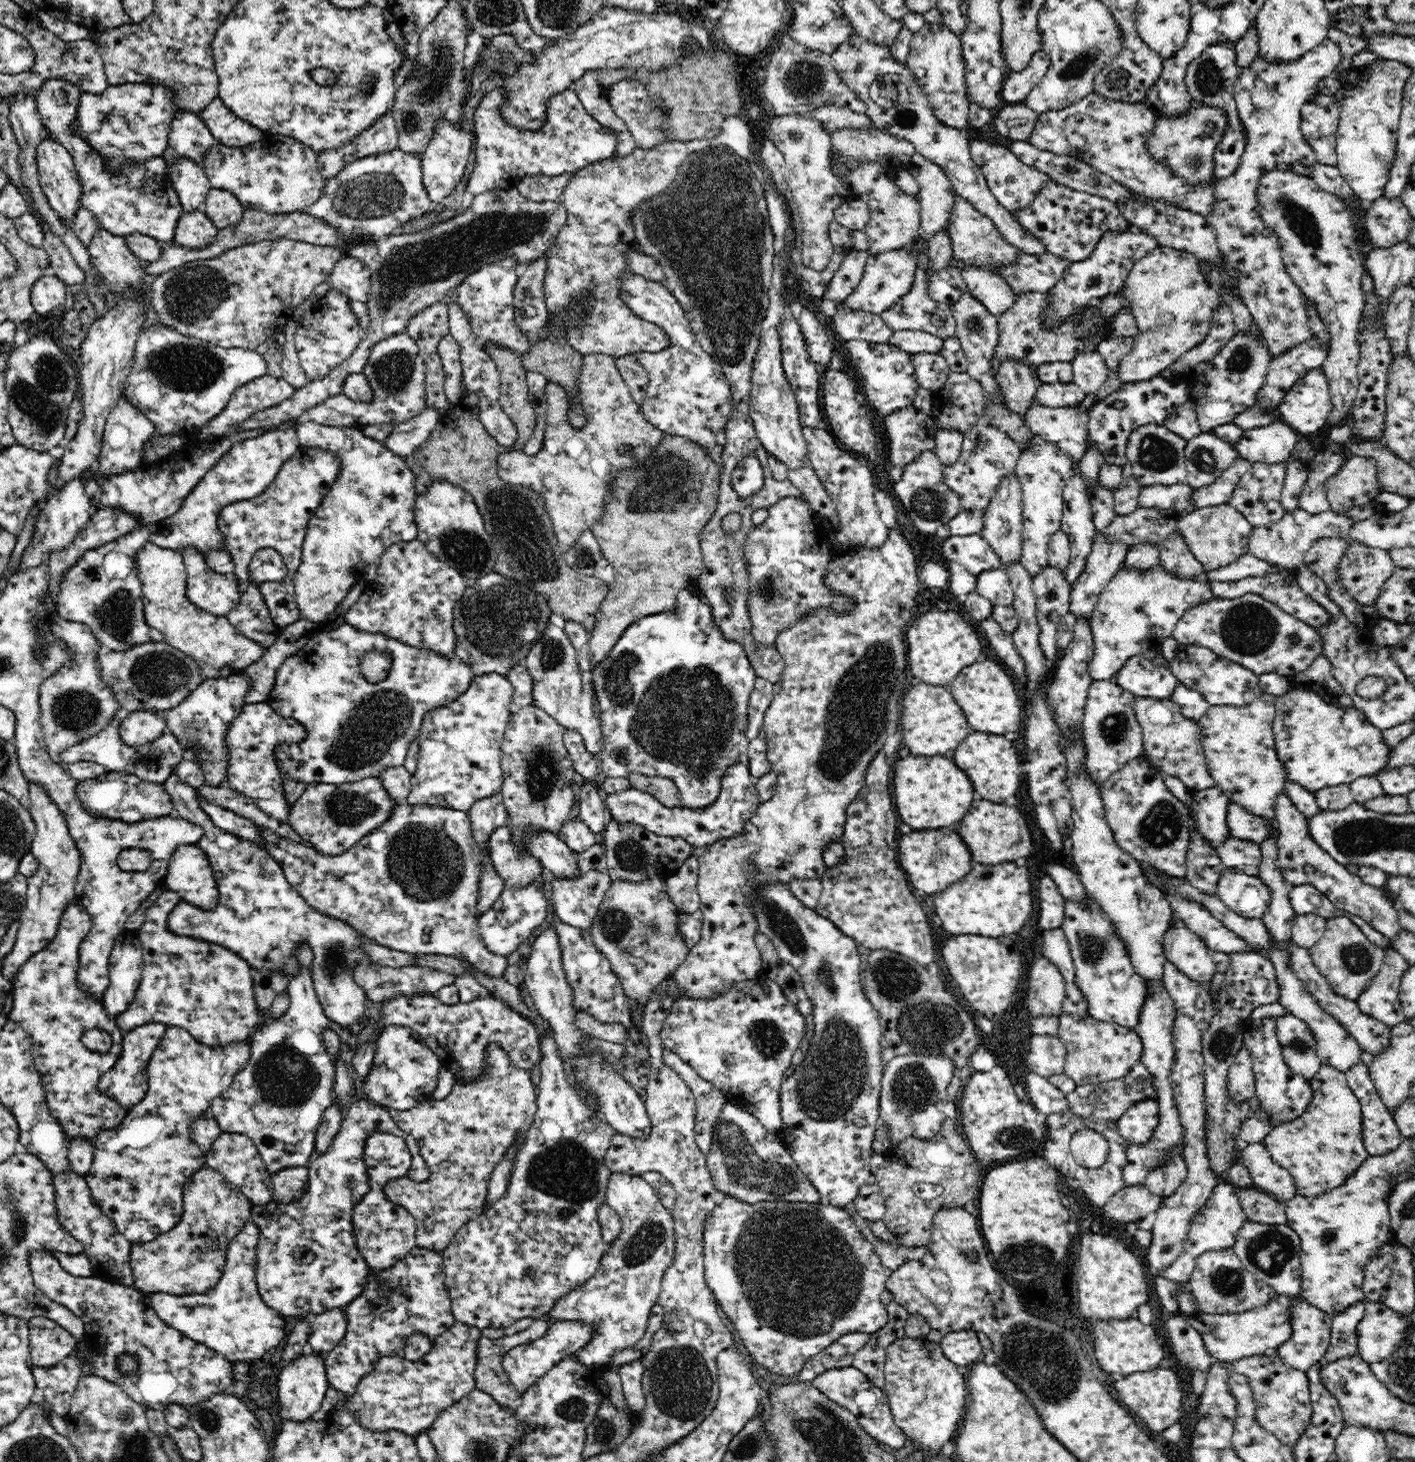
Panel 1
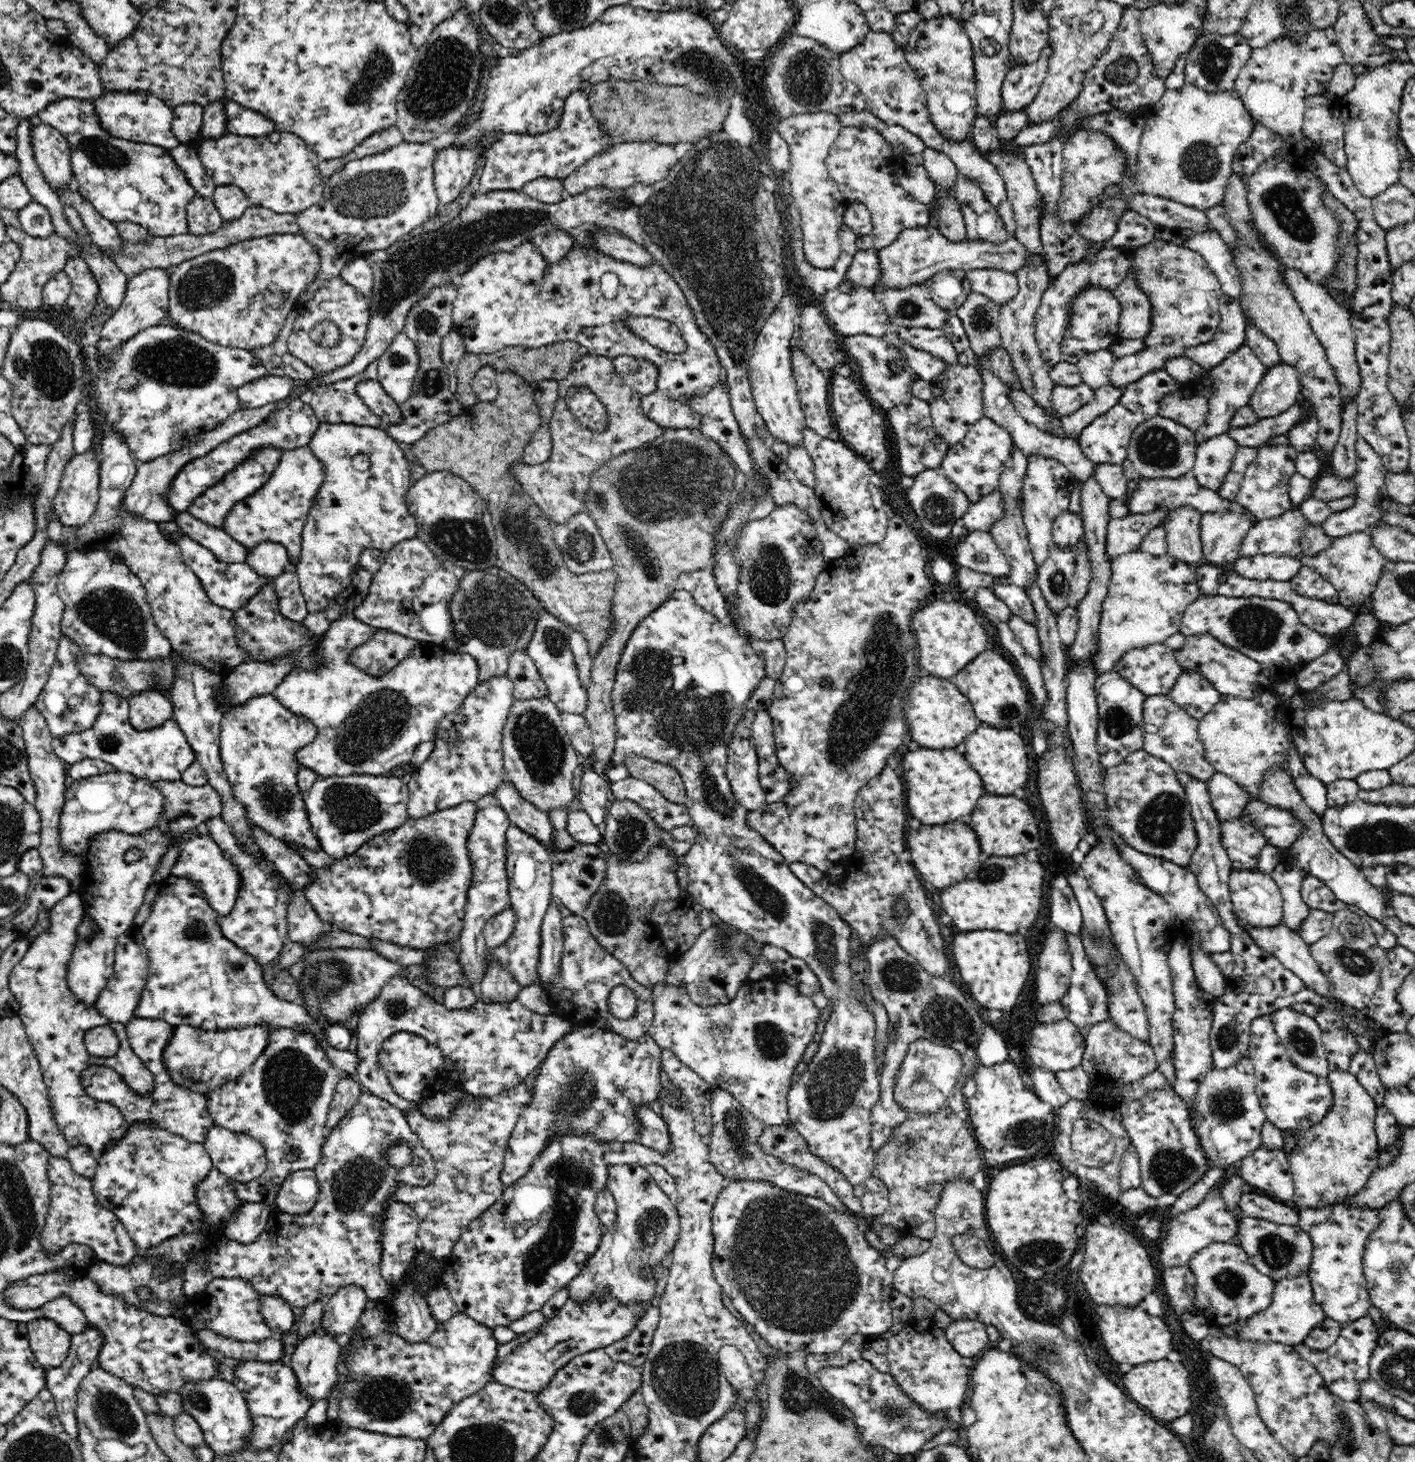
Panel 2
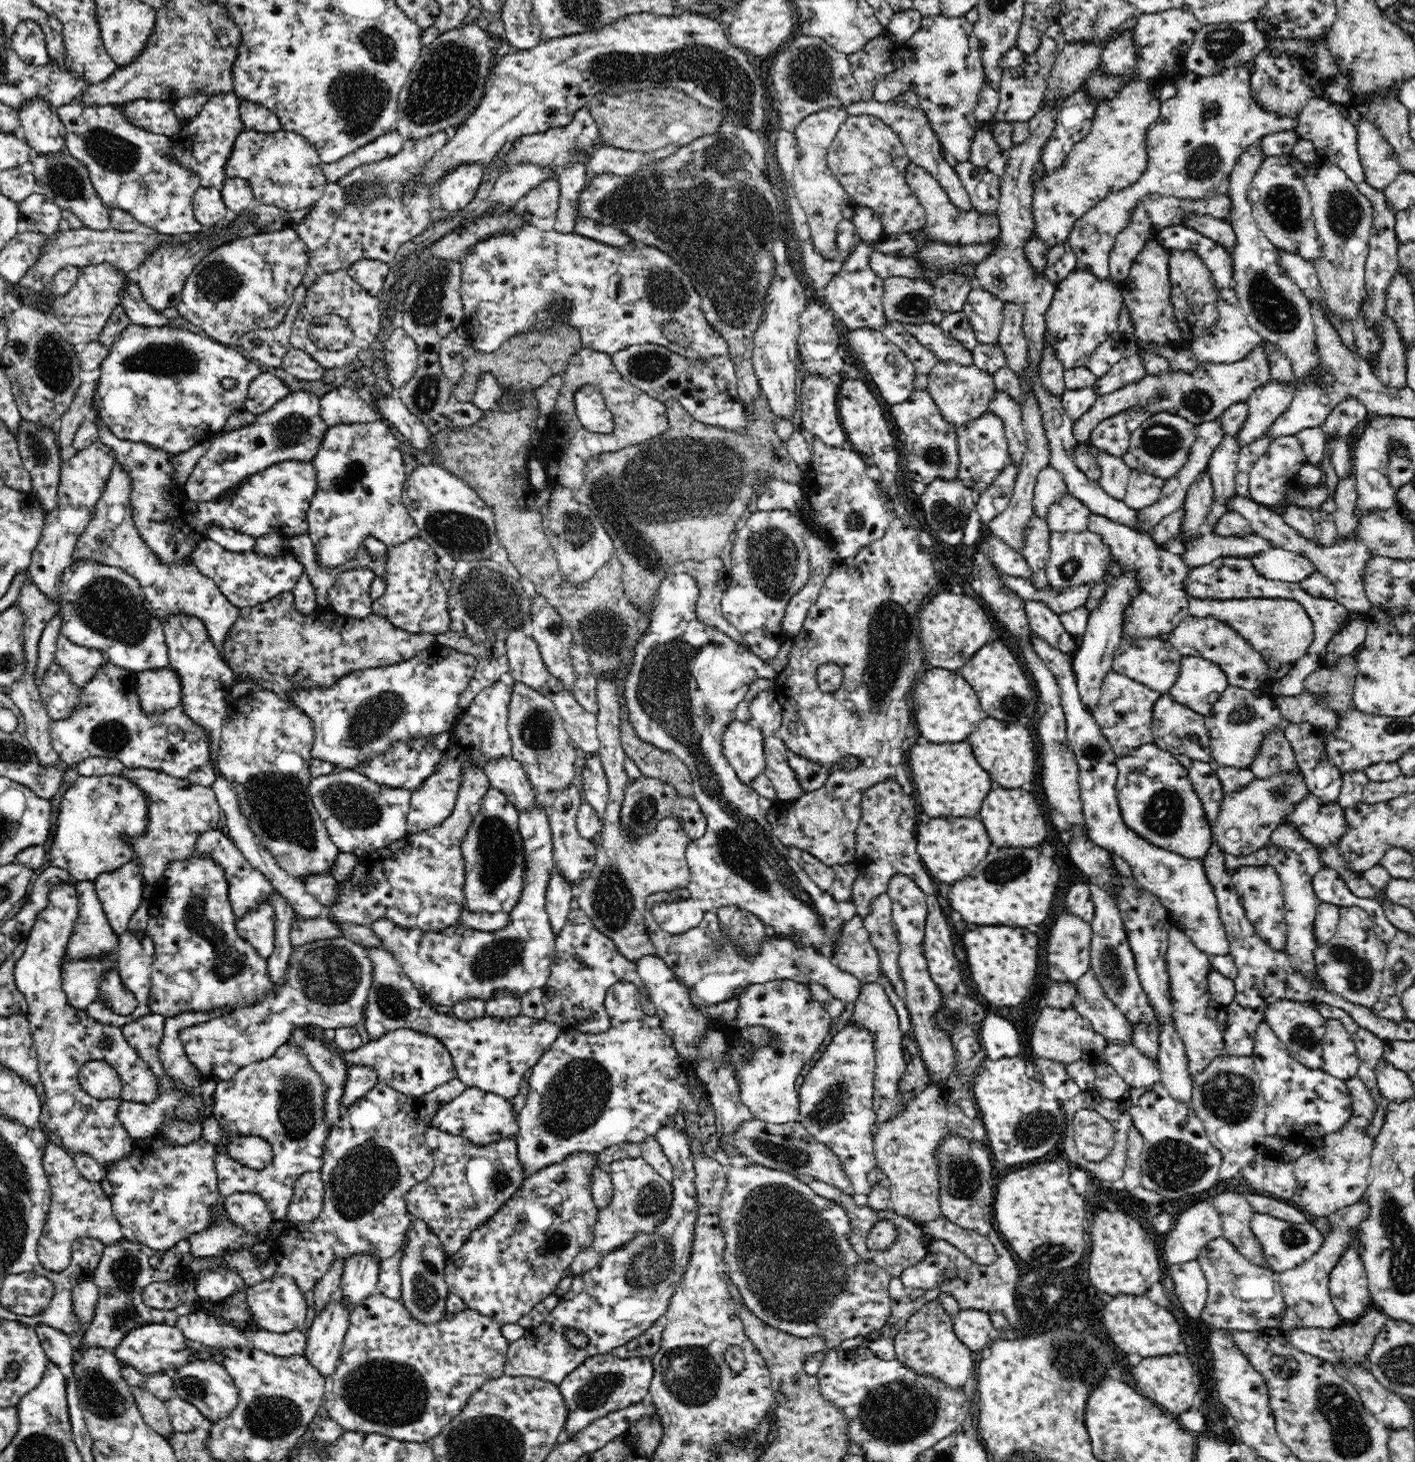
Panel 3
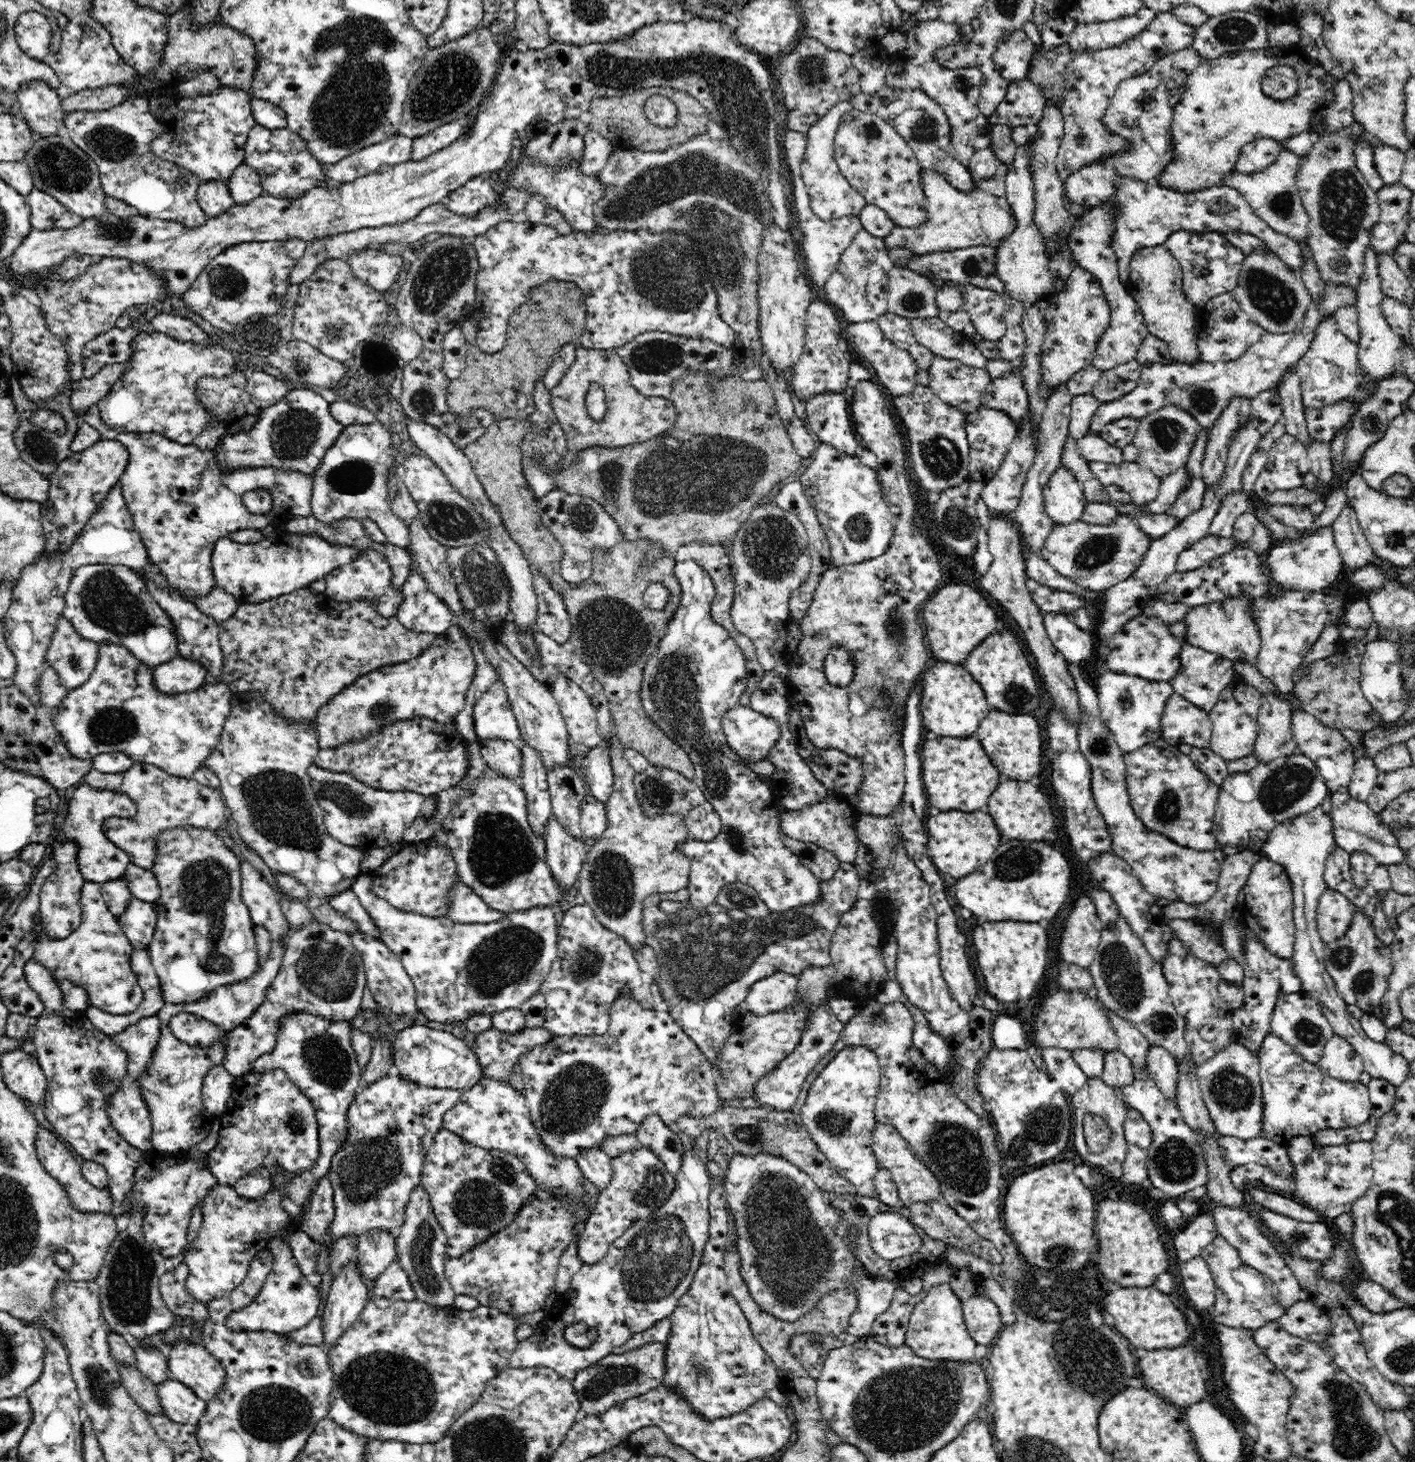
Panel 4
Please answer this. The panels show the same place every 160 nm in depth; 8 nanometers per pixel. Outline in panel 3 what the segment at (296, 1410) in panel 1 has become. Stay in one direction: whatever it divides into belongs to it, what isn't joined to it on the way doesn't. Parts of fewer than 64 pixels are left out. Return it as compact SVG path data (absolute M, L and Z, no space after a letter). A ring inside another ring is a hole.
M340 1298L316 1314L307 1330L308 1342L303 1355L319 1369L324 1378L328 1378L340 1362L350 1311L345 1300Z

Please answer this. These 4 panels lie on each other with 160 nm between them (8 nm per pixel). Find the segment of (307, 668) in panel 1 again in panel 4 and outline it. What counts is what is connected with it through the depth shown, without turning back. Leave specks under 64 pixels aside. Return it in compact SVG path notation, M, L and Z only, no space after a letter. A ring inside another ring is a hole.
M453 623L446 632L436 635L436 640L432 640L420 656L377 668L346 687L326 706L320 707L315 720L319 747L334 748L345 742L362 741L382 726L393 724L396 720L408 720L409 717L450 721L464 708L476 665L475 653L467 643L466 632L459 624Z

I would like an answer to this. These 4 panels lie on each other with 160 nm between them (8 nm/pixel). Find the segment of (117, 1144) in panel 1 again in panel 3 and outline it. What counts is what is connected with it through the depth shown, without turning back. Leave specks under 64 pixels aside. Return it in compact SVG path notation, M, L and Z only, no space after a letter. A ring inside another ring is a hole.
M344 936L297 945L290 956L288 970L284 972L284 981L272 984L272 988L256 1005L228 1012L202 1024L182 1028L179 1032L181 1049L187 1053L188 1060L199 1068L202 1083L216 1076L220 1081L230 1080L240 1068L274 1055L279 1046L286 1043L292 1032L300 1026L314 1025L323 1029L360 1028L369 988L372 985L372 960L368 958L368 949L363 946ZM157 1135L133 1139L131 1155L128 1155L126 1160L112 1163L112 1168L106 1168L104 1180L99 1183L111 1200L114 1215L122 1228L128 1228L138 1243L161 1255L174 1248L180 1240L188 1239L209 1228L210 1222L221 1216L219 1212L214 1212L221 1198L215 1169L216 1154L217 1148L203 1138L182 1146L162 1143Z

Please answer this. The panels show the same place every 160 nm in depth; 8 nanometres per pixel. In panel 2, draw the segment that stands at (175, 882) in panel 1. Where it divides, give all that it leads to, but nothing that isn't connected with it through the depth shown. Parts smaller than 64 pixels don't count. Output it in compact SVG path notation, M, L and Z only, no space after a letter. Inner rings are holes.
M200 830L182 844L178 862L172 866L170 875L174 877L186 877L199 884L202 888L203 896L210 901L211 908L214 908L219 916L226 916L235 907L236 899L239 898L239 888L243 886L240 878L238 865L232 865L232 858L223 852L223 849L211 839L211 836Z

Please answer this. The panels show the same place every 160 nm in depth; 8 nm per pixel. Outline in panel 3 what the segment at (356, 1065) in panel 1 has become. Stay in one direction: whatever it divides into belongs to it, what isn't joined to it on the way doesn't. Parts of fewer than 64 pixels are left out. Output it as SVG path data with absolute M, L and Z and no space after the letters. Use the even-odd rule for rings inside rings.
M384 947L366 949L368 958L372 960L373 985L369 988L361 1030L370 1041L400 1028L435 1036L451 1054L456 1079L467 1087L477 1086L483 1092L494 1092L511 1099L519 1093L524 1074L564 1031L556 1023L548 1022L547 1018L533 1019L522 1014L498 1019L486 1013L482 1018L469 1021L452 1017L451 1014L439 1014L420 999L420 991L416 990L390 951Z

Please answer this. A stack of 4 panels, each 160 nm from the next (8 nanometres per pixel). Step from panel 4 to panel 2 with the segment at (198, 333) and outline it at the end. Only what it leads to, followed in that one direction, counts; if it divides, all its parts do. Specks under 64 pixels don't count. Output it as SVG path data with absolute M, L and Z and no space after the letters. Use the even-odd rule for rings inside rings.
M84 244L83 255L80 258L88 265L88 268L95 274L96 281L100 284L100 294L115 311L120 310L120 303L123 301L128 286L128 276L120 271L120 268L109 259L98 252L97 248Z

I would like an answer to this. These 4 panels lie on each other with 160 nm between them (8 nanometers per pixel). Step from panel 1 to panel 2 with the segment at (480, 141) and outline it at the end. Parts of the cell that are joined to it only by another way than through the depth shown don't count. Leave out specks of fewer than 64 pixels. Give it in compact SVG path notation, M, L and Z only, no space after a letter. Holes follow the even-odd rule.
M586 90L574 91L564 104L563 115L556 128L539 135L508 133L492 142L482 157L485 163L479 180L481 191L522 191L524 184L540 177L563 180L590 158L612 146L615 140L600 128L600 123L590 111Z

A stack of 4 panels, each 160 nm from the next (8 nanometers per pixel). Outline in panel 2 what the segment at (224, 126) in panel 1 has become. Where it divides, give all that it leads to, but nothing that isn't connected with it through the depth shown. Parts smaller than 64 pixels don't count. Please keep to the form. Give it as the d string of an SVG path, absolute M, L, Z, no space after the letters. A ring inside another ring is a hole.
M234 101L226 102L228 134L238 136L266 136L275 131L274 123L263 113L246 108Z

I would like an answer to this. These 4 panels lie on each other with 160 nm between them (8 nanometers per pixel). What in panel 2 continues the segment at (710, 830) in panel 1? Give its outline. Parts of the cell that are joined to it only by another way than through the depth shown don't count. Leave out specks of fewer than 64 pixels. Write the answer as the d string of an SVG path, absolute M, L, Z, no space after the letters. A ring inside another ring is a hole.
M733 736L727 755L727 779L736 801L750 811L762 808L765 795L759 783L760 758L750 738ZM628 777L611 783L612 800L630 800L638 803L647 816L664 830L678 826L691 826L691 816L686 806L672 803L660 790L654 789L647 781Z

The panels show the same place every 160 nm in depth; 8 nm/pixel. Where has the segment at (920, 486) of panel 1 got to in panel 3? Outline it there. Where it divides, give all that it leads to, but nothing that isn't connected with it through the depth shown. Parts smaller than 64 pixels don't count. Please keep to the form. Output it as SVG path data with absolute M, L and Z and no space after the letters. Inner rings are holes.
M957 478L954 480L934 479L927 484L925 492L920 495L920 502L924 510L926 524L930 527L928 532L935 540L946 542L956 546L962 543L964 528L968 522L968 516L971 510L976 508L976 501L979 499L978 493L968 488Z

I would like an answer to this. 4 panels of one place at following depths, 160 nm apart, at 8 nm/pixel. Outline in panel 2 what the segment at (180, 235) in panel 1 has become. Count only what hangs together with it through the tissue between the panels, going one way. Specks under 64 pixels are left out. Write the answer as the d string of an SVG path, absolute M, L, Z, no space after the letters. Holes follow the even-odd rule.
M195 196L187 204L186 212L189 233L196 236L216 232L224 222L216 210L212 197Z

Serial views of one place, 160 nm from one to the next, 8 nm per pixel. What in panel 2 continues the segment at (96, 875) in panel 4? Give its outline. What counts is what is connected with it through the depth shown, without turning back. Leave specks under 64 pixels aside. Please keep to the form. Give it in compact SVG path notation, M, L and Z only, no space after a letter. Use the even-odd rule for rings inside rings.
M113 771L100 776L89 776L75 780L67 788L64 807L60 814L60 848L64 854L81 856L83 863L88 860L91 843L96 835L108 831L122 831L126 835L142 835L144 831L157 826L158 818L164 809L163 793L153 786L149 780L129 774L128 772Z

